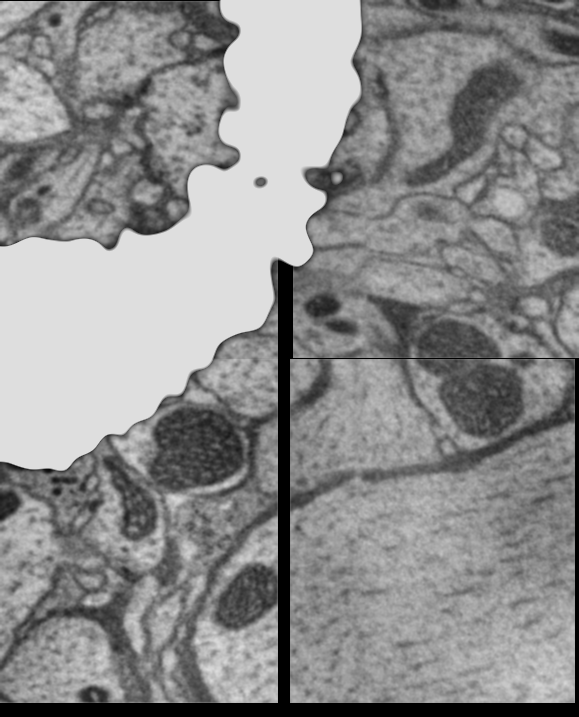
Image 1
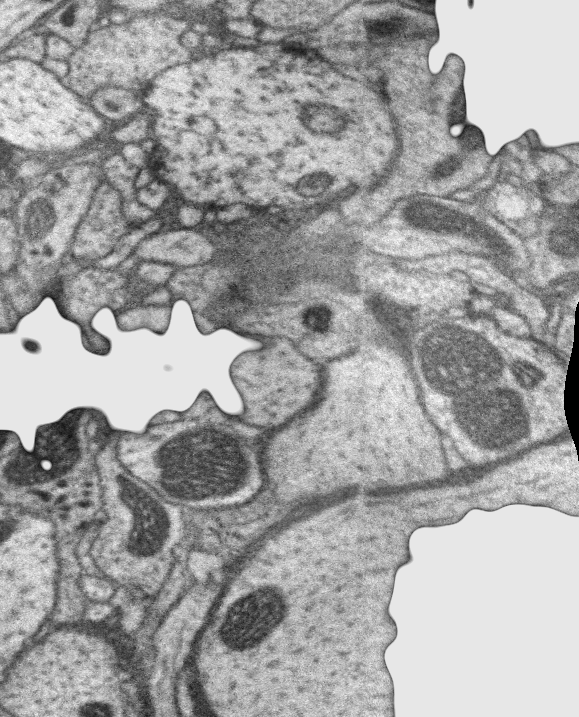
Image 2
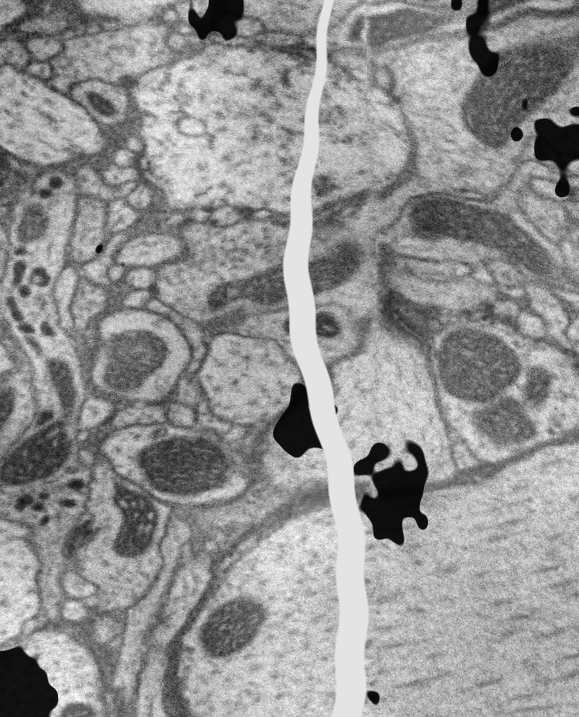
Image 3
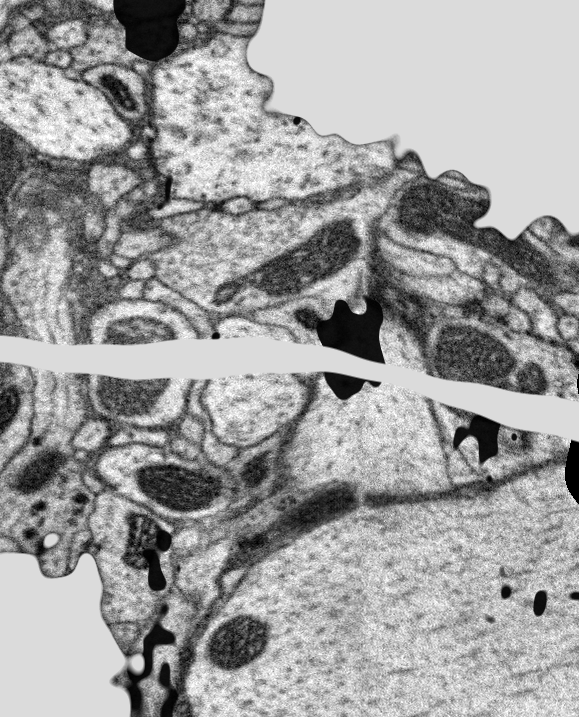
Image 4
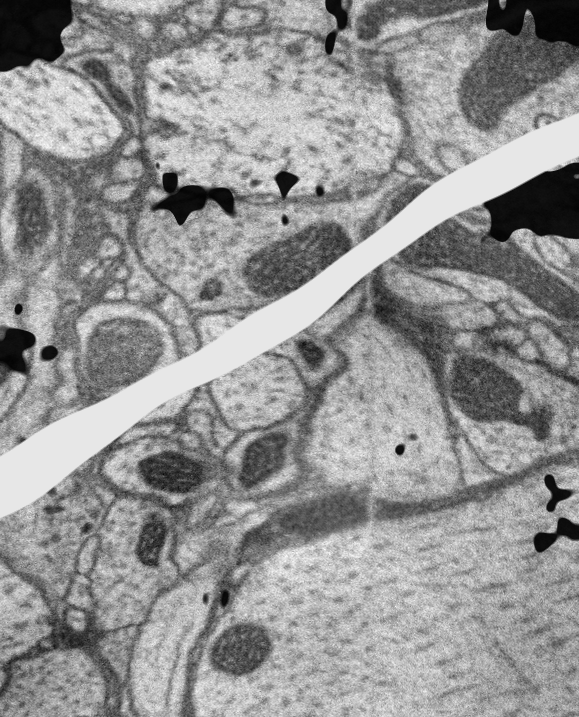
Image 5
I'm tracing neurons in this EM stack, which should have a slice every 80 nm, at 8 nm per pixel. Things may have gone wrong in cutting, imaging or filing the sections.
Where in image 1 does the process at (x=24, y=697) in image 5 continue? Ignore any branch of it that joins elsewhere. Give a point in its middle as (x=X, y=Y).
(x=64, y=676)

